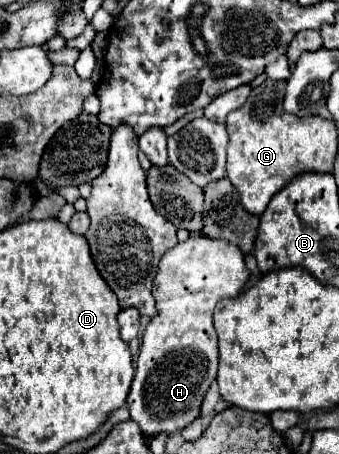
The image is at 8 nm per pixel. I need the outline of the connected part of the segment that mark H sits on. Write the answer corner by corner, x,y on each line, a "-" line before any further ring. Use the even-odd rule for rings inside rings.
190,235
184,243
178,243
164,253
158,265
158,275
154,279
154,299
156,299
156,317
148,323
140,355
136,359
136,375
128,395
130,419
134,419
144,435
152,433
174,433
184,429
190,421
200,415
200,403
210,383
216,379
218,369
218,339
212,323
212,311
220,299
236,297
248,281
248,267
240,249
234,249
228,241
210,239
204,235

